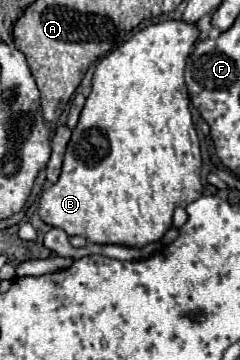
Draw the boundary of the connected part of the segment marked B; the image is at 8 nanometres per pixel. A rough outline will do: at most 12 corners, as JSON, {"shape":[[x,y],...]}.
{"shape":[[199,27],[97,63],[39,217],[143,247],[203,193]]}

